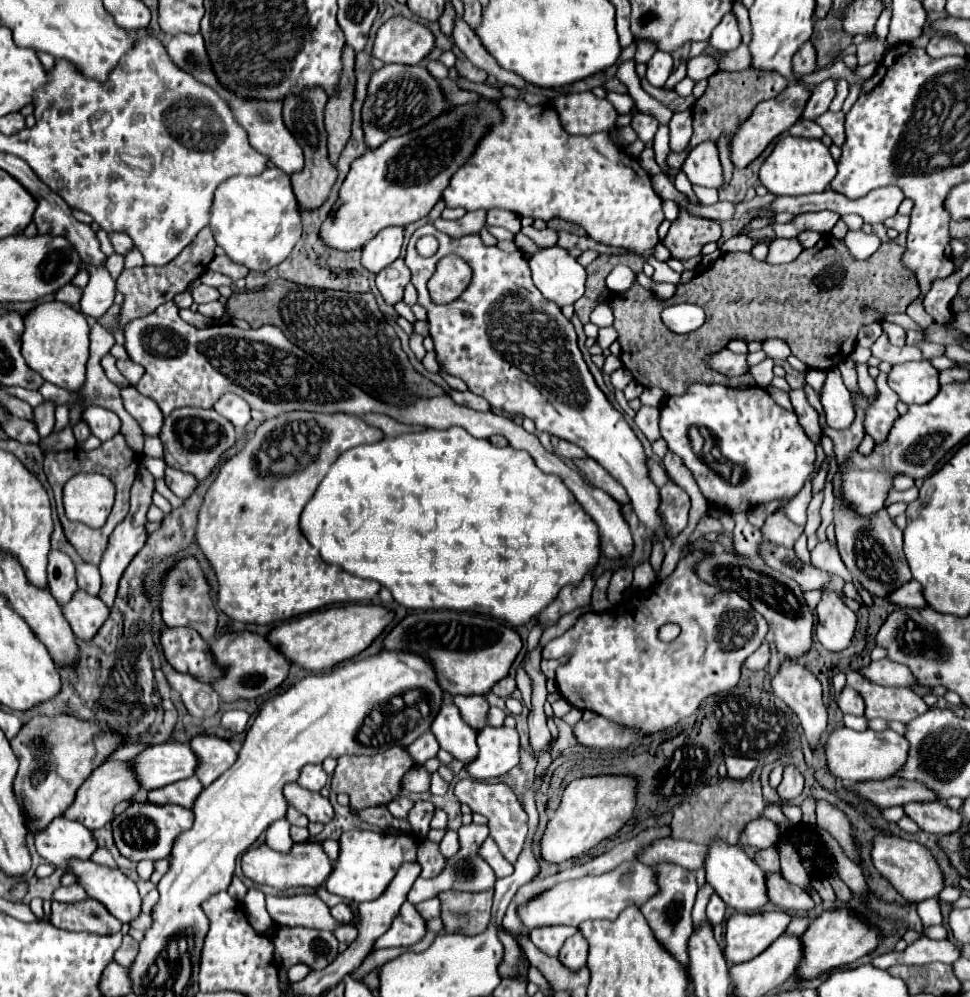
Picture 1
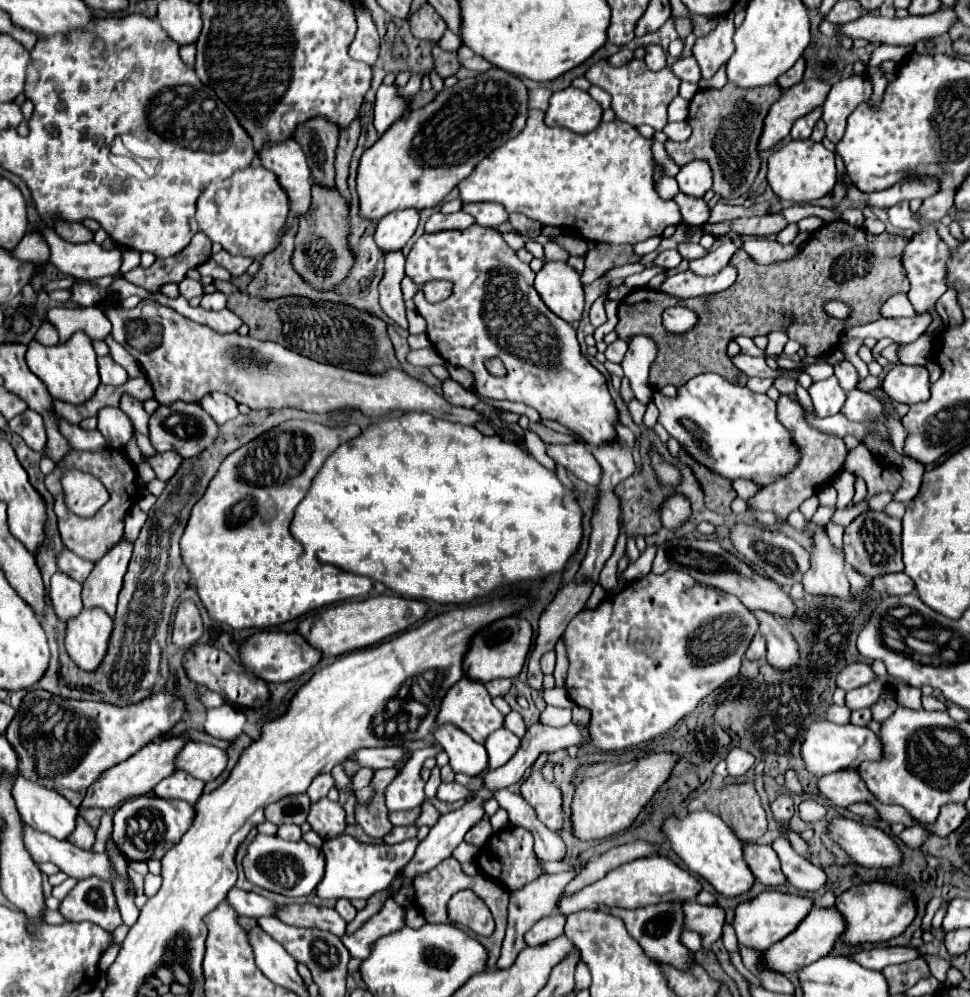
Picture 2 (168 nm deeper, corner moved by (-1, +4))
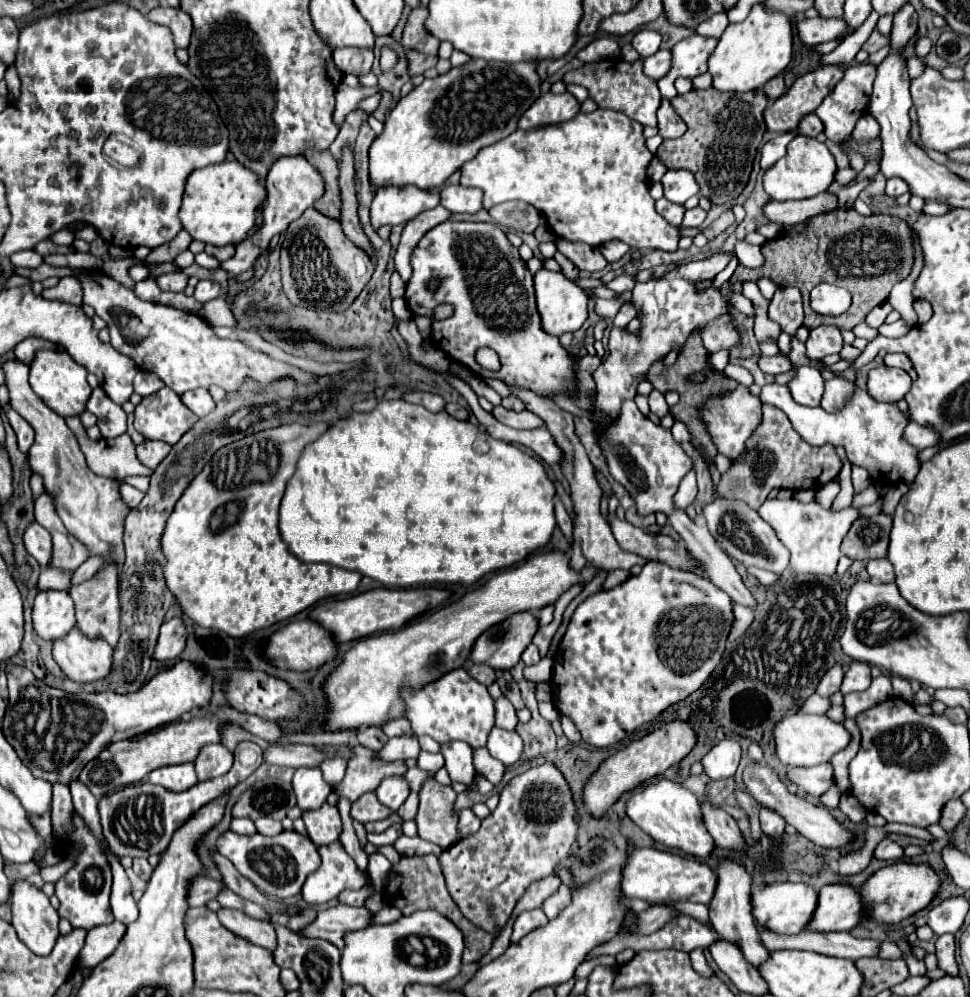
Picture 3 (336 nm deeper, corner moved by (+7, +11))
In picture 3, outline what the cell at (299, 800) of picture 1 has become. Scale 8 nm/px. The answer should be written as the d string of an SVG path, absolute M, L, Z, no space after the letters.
M326 803L320 809L302 813L302 819L314 845L330 845L338 841L338 835L342 831L342 821L336 807Z

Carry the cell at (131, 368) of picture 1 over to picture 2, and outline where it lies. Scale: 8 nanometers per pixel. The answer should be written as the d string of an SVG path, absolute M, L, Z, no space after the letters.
M108 336L106 340L104 340L106 344L108 344L108 348L110 348L110 356L128 372L128 376L130 378L138 378L138 376L142 376L142 370L140 370L140 366L138 366L138 362L112 338L112 336Z

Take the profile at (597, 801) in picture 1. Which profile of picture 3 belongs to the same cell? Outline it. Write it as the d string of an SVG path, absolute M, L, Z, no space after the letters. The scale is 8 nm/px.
M672 721L662 729L646 735L644 739L630 743L626 749L604 759L600 767L588 777L582 791L584 807L594 819L600 819L626 791L650 781L656 775L662 775L674 763L680 763L690 753L694 743L696 743L696 733L690 729L686 721Z

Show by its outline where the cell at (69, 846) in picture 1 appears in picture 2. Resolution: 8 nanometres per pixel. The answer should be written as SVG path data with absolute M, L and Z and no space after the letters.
M20 772L12 784L12 798L22 820L32 828L40 828L40 832L66 840L66 836L76 828L78 808L58 792L24 778Z

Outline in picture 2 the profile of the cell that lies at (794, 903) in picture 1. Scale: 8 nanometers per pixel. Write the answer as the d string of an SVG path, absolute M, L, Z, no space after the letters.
M744 842L742 852L744 852L744 862L756 880L760 880L766 886L784 886L786 884L786 878L780 870L780 860L776 852L772 850L772 846Z

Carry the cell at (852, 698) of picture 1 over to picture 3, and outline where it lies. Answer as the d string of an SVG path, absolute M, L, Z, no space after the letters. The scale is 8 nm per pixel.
M852 661L846 675L844 675L844 683L840 687L840 693L848 695L848 693L854 693L854 691L866 691L870 687L870 681L872 681L870 665Z

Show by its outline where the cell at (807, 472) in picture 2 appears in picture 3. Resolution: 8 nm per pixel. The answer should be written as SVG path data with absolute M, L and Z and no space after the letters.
M764 405L762 425L748 439L746 453L736 459L728 473L722 475L718 485L718 495L726 499L740 499L748 503L752 509L758 509L762 501L766 501L772 489L794 489L794 487L816 487L832 481L840 473L840 459L834 451L834 445L814 447L802 437L798 437L796 429L790 425L790 419L784 411L774 405Z

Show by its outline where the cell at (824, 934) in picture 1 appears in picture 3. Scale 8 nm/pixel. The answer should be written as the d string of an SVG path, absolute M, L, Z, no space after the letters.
M894 863L888 867L882 867L874 875L870 875L862 887L860 887L860 899L866 903L866 915L884 925L896 925L902 919L922 911L932 897L936 895L940 885L938 875L928 865L912 865L912 863Z

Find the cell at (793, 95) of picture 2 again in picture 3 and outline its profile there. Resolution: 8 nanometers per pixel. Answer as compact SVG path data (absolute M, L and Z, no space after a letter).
M826 65L826 67L820 67L812 73L806 73L802 77L798 77L792 87L778 99L770 101L768 107L764 109L764 121L766 121L766 127L768 131L774 131L774 133L786 133L786 131L792 131L798 127L800 119L812 111L818 109L818 105L824 101L824 97L836 87L836 83L842 79L844 71L838 69L836 65Z

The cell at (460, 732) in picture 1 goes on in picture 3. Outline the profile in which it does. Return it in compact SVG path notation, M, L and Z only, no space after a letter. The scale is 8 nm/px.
M450 741L442 745L440 753L444 755L446 769L452 777L452 781L460 781L470 785L472 777L476 773L474 769L474 749L462 741Z

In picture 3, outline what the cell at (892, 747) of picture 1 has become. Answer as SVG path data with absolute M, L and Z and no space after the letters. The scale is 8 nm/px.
M794 713L776 725L774 739L776 739L776 755L784 765L810 767L810 765L820 765L820 763L830 761L834 753L838 753L846 745L850 745L852 735L846 731L846 727L842 723L832 721L826 715Z

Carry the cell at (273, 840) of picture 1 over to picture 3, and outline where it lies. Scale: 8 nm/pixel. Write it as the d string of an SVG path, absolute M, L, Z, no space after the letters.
M232 819L230 831L238 831L242 835L252 835L256 831L256 825L250 819Z

